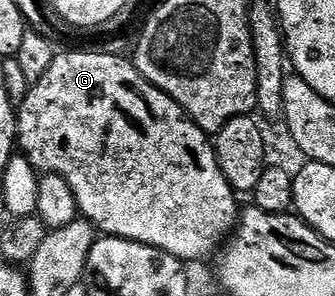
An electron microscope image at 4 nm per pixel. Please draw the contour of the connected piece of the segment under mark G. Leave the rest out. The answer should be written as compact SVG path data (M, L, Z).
M69 51L66 55L63 55L63 53L57 53L54 60L51 61L50 68L47 69L45 74L43 74L42 79L30 86L27 97L19 104L19 110L17 111L17 141L19 144L20 154L29 159L31 161L31 165L36 167L38 172L46 175L58 175L63 179L63 181L67 181L67 185L71 185L71 193L75 193L75 201L77 202L78 212L80 212L84 218L88 219L102 236L112 237L115 239L130 239L136 243L151 245L155 249L171 253L176 257L176 259L190 261L189 259L205 259L208 255L213 254L213 256L216 256L222 244L224 244L226 240L234 234L235 228L239 222L239 206L237 207L237 199L239 199L238 192L233 190L233 186L229 184L227 177L223 177L223 173L219 169L219 161L213 152L213 145L210 136L206 135L205 132L202 131L188 115L186 115L183 108L181 108L181 106L179 106L179 104L170 97L170 95L163 93L155 85L151 85L144 77L142 77L142 75L138 73L136 66L134 66L130 60L128 63L127 60L120 59L117 55L104 55L101 51Z

